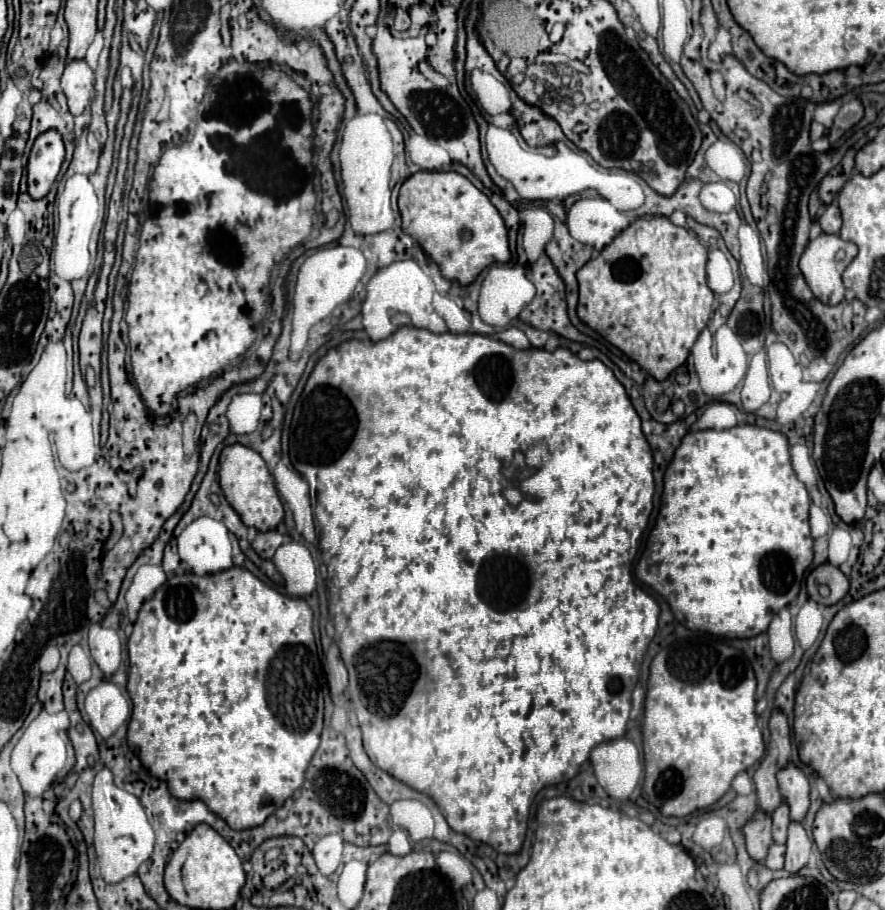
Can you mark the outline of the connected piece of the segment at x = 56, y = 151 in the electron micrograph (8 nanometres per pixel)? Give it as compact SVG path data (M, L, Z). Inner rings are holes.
M50 131L50 133L42 133L42 137L38 137L32 145L30 157L28 157L28 193L32 199L44 199L64 161L64 143L62 137L58 137L58 133Z

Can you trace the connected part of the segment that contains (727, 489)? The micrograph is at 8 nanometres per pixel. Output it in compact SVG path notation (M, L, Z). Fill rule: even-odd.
M756 425L688 433L666 469L656 525L634 573L668 599L674 617L688 629L730 639L756 637L768 629L782 607L796 599L804 571L814 559L808 511L810 495L792 469L784 433Z

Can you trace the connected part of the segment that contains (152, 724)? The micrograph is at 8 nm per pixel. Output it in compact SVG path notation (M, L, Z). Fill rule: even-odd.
M232 567L228 571L212 573L212 575L174 575L162 585L150 601L146 601L138 613L134 623L134 631L128 639L128 655L130 655L130 673L128 673L128 693L134 703L132 719L128 723L128 747L136 753L142 765L160 781L166 781L168 791L184 801L200 799L206 807L222 817L232 829L244 831L262 825L270 815L274 815L286 799L294 791L298 791L304 783L306 767L320 745L322 733L322 717L324 717L324 693L322 685L326 683L326 675L322 673L322 665L318 659L314 633L312 633L314 617L312 609L304 599L280 595L258 577L254 577L248 569Z

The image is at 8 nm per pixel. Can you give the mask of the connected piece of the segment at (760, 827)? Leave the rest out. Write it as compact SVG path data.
M758 811L754 815L754 819L744 827L748 855L758 863L764 863L764 859L768 855L768 847L772 845L770 829L772 829L772 819L768 815L764 815L762 811Z

